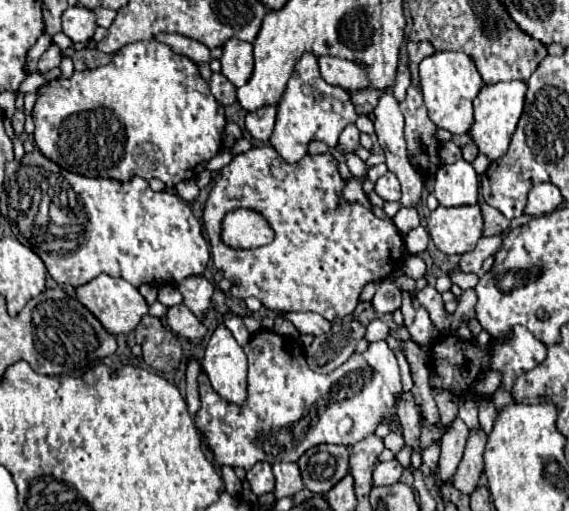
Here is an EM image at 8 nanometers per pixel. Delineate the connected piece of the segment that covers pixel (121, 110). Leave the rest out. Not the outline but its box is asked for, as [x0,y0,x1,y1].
[33,40,225,188]

